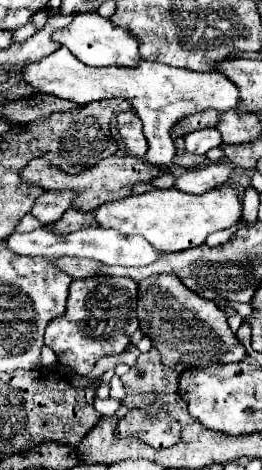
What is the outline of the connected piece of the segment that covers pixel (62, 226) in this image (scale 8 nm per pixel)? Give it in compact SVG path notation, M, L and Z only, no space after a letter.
M70 208L70 210L67 210L63 214L60 220L48 224L45 228L68 234L70 232L76 232L76 230L82 230L82 228L88 228L92 224L96 224L92 212L80 212L80 210Z

